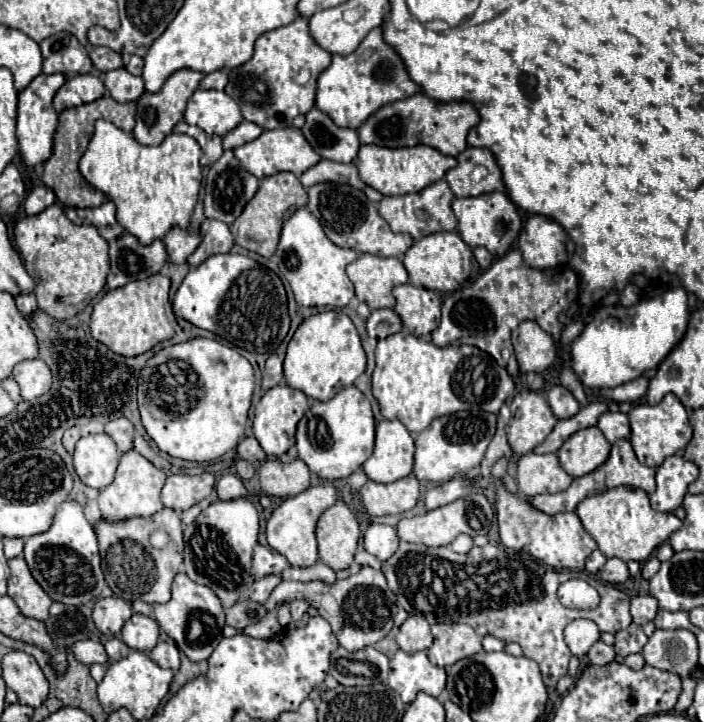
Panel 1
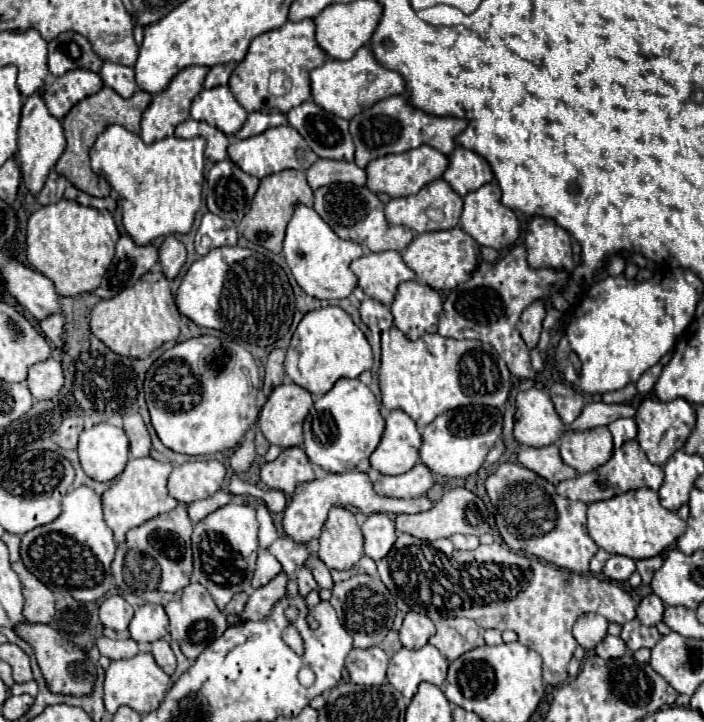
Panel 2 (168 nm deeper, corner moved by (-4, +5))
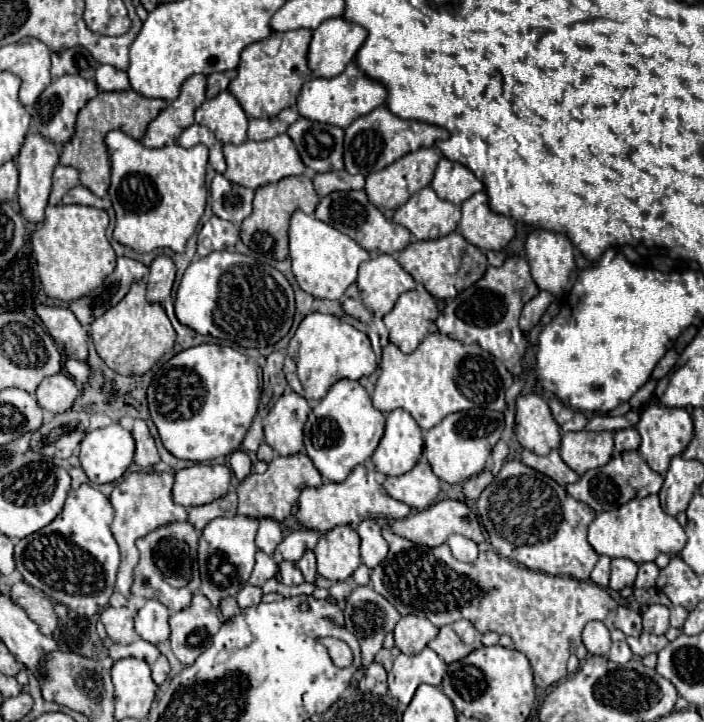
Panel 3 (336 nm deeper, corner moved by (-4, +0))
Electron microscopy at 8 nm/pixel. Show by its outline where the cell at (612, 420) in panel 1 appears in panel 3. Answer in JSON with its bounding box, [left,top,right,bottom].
[615,428,641,452]

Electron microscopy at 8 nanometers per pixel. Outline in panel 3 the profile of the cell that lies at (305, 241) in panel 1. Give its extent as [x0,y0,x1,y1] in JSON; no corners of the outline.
[289,210,369,300]

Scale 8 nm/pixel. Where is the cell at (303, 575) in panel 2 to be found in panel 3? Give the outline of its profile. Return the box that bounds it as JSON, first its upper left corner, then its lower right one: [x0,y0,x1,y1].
[297,550,317,582]

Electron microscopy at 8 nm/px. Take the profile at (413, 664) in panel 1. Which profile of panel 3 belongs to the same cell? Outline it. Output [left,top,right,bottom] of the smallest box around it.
[389,648,447,704]

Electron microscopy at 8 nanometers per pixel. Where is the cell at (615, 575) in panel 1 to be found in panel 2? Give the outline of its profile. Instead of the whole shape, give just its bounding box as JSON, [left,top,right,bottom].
[603,555,635,581]

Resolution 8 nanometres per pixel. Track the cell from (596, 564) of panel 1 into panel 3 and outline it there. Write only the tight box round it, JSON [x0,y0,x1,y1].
[591,556,611,588]

